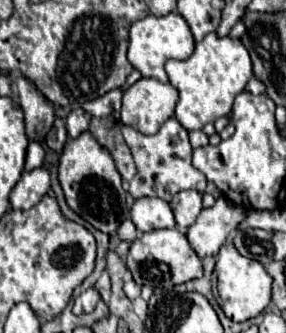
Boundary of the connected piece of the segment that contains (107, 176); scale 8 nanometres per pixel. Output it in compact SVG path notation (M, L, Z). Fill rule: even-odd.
M82 132L78 138L66 142L66 148L60 156L58 178L60 178L60 186L64 190L68 206L80 218L84 218L88 224L92 224L94 228L98 228L104 234L112 234L118 230L120 222L128 214L122 178L114 166L110 152L106 152L106 148L102 148L90 136L90 132Z

